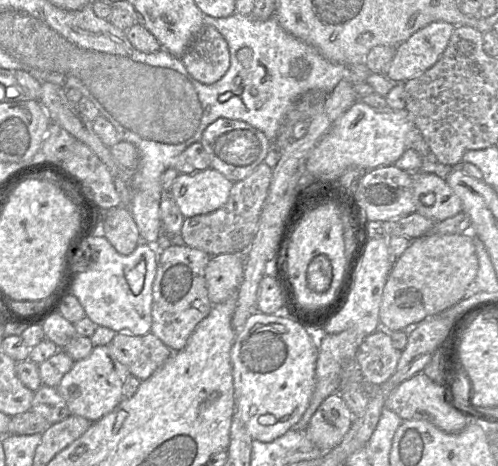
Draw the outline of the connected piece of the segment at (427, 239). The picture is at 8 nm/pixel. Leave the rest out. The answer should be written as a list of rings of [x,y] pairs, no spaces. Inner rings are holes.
[[[472,231],[460,234],[427,233],[411,240],[404,253],[393,264],[385,283],[379,309],[378,330],[390,333],[410,324],[418,324],[426,317],[438,314],[460,302],[472,289],[478,271],[478,258]]]

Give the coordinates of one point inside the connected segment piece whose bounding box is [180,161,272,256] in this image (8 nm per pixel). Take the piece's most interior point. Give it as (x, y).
(230, 229)

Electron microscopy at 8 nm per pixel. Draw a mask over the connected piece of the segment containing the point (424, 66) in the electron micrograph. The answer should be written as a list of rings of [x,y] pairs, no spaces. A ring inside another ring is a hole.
[[[436,21],[415,32],[396,47],[385,76],[392,83],[404,83],[430,69],[446,49],[454,28],[448,22]]]

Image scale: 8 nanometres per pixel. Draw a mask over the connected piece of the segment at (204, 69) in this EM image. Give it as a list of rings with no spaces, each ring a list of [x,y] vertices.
[[[204,25],[182,55],[181,61],[195,80],[213,84],[229,69],[227,42],[215,27]]]

